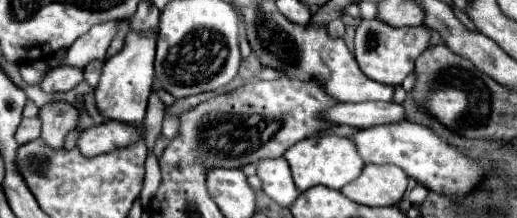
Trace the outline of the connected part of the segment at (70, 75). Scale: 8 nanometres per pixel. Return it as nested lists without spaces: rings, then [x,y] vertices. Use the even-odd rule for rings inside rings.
[[[69,65],[51,69],[45,79],[41,81],[41,89],[47,93],[57,93],[57,91],[69,91],[77,87],[83,81],[83,71],[81,69],[69,69]]]

